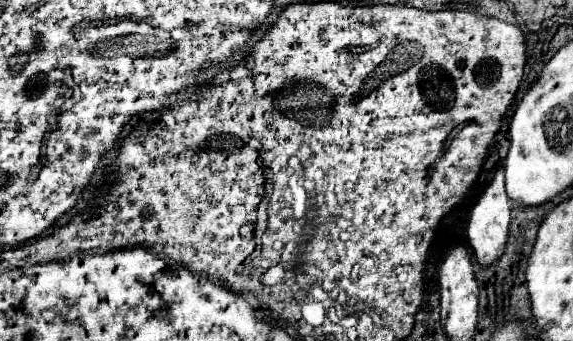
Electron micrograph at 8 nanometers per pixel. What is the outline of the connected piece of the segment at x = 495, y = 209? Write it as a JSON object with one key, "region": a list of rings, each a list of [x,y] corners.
{"region":[[[499,165],[493,173],[491,183],[481,191],[479,199],[469,211],[469,221],[467,221],[467,241],[473,249],[475,259],[481,265],[491,265],[497,261],[497,257],[503,255],[505,243],[507,243],[507,231],[509,231],[509,197],[505,191],[505,167]]]}

